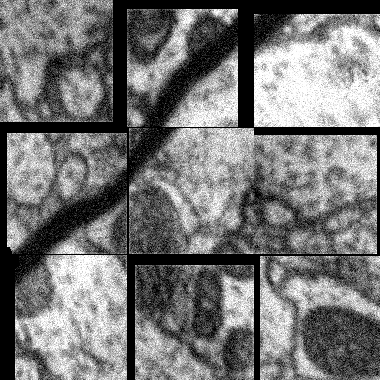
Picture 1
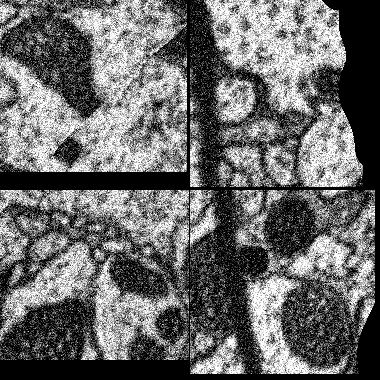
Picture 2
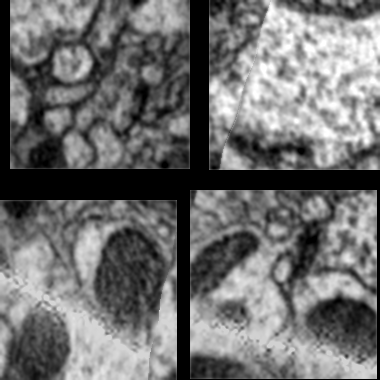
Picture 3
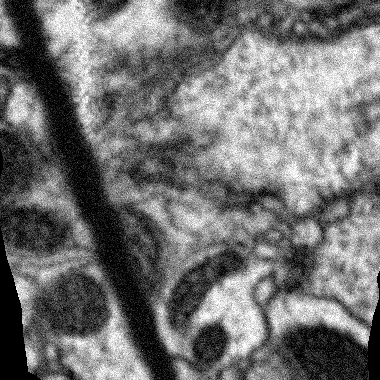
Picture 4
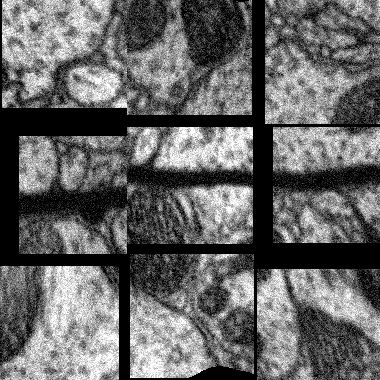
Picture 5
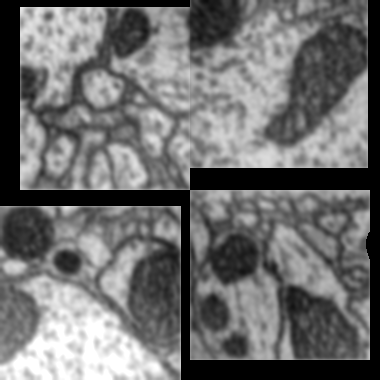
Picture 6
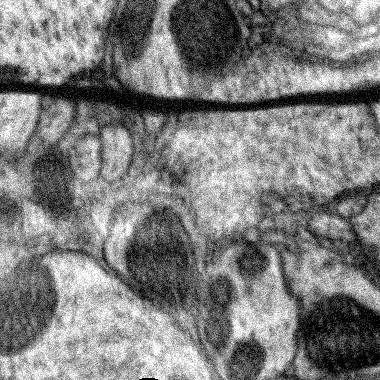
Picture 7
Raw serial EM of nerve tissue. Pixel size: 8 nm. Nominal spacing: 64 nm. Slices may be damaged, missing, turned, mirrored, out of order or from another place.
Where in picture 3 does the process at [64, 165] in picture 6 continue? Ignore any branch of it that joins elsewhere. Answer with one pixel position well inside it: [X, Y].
[57, 120]

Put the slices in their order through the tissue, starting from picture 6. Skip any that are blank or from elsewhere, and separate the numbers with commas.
6, 2, 5, 7, 1, 4, 3

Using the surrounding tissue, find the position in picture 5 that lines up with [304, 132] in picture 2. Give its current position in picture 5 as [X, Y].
[49, 140]

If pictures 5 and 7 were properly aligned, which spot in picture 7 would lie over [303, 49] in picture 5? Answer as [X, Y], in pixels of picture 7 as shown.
[286, 45]

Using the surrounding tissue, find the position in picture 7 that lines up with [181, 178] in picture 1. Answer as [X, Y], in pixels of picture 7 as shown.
[195, 193]

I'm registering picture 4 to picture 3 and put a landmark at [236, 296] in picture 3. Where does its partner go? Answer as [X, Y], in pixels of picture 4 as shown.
[213, 316]

